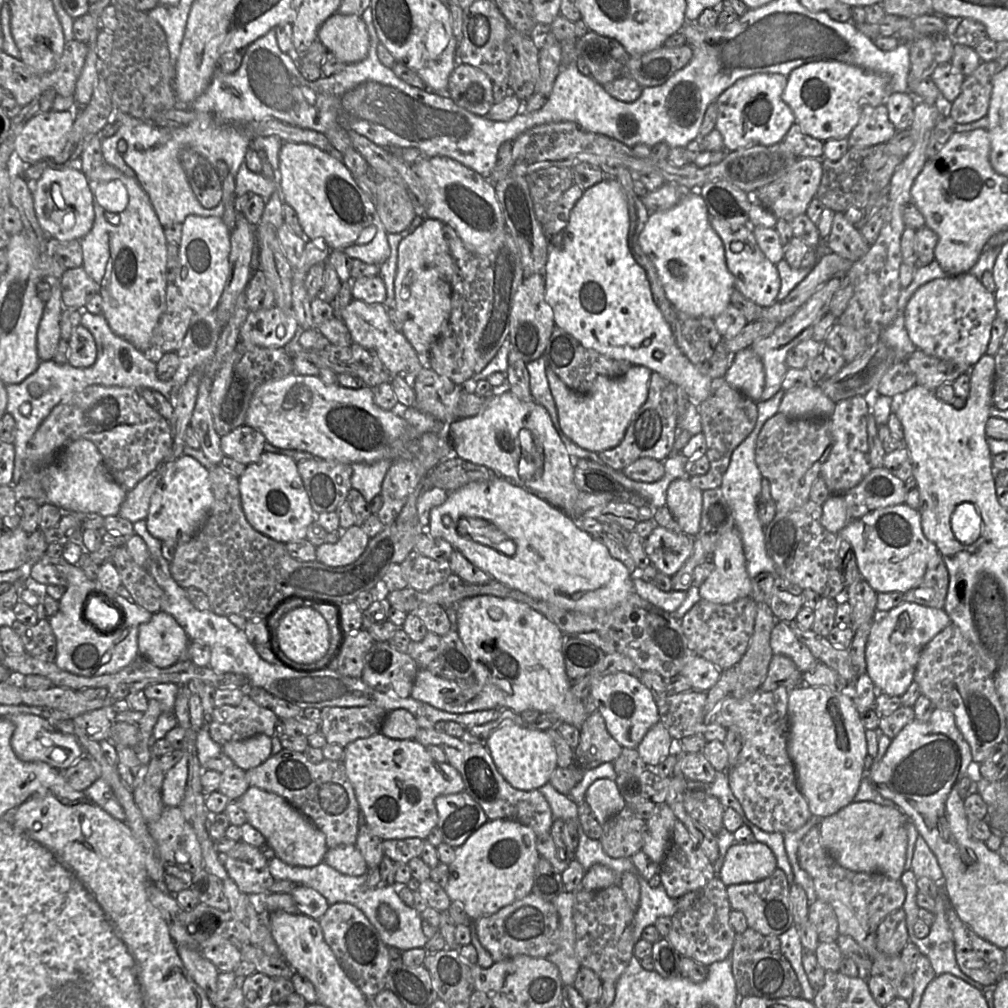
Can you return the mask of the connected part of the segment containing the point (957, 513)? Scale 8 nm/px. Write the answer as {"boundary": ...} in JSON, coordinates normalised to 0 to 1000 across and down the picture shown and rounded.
{"boundary":[[[963,498],[952,499],[943,512],[943,524],[947,533],[956,540],[964,540],[973,530],[974,514]]]}

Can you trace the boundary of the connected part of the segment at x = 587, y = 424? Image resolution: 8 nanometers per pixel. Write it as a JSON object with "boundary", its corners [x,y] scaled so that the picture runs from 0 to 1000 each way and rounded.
{"boundary":[[[627,362],[616,374],[593,373],[580,391],[565,386],[544,363],[542,371],[557,427],[574,443],[595,449],[617,438],[626,416],[642,396],[647,367]]]}

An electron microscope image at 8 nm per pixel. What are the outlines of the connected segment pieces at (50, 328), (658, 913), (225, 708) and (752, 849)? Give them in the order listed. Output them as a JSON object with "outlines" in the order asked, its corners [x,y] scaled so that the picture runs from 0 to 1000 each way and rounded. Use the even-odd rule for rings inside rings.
{"outlines":[[[[47,276],[51,294],[45,302],[37,327],[37,350],[40,358],[50,358],[61,336],[60,317],[64,308],[62,302],[60,277]]],[[[633,868],[635,877],[635,895],[629,910],[629,937],[637,932],[638,923],[649,918],[654,910],[667,910],[673,905],[671,892],[665,891],[659,879],[647,881],[643,875]]],[[[243,689],[237,699],[219,699],[212,702],[206,726],[218,740],[241,734],[254,728],[273,729],[274,708],[269,702],[254,698]]],[[[729,836],[722,842],[712,870],[719,879],[747,876],[763,870],[770,861],[770,851],[759,837]]]]}

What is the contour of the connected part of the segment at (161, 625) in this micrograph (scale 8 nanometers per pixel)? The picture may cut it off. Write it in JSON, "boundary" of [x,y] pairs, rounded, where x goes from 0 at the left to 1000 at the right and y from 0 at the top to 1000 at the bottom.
{"boundary":[[[161,605],[152,608],[150,614],[138,622],[138,649],[158,663],[169,662],[180,655],[188,637],[174,613]]]}

